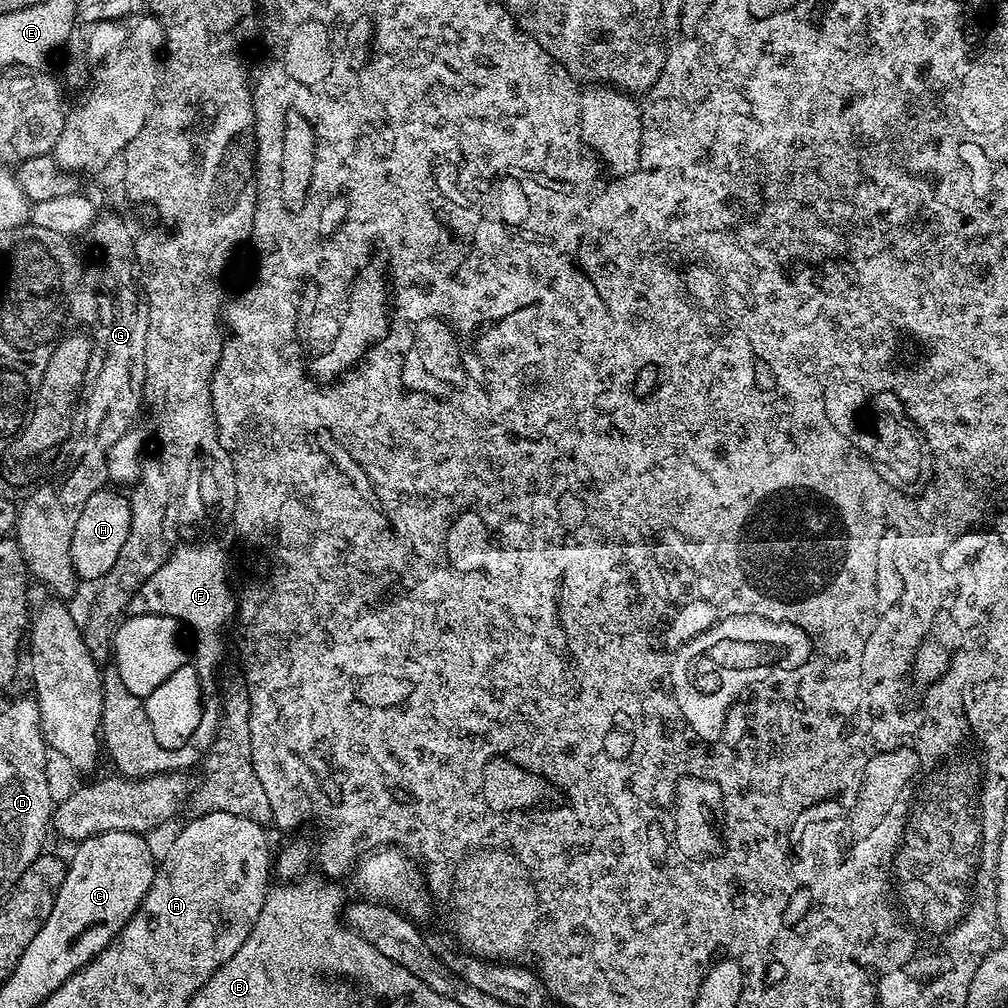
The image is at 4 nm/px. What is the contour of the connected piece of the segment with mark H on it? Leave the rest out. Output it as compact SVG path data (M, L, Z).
M101 490L90 494L90 498L82 506L82 514L78 514L78 526L74 526L74 534L70 542L70 558L77 577L81 581L99 581L118 562L118 554L126 543L126 534L130 534L130 506L128 496L119 496L116 492Z

